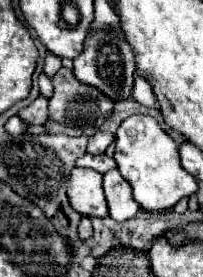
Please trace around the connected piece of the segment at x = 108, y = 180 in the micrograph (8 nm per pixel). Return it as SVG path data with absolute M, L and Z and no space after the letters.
M109 170L107 174L103 174L103 188L109 206L109 216L113 220L129 220L141 210L141 206L137 206L137 202L131 196L131 186L119 174L119 170Z

